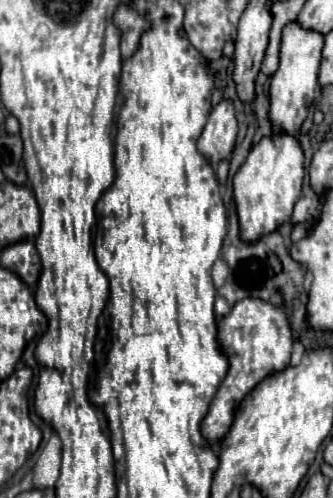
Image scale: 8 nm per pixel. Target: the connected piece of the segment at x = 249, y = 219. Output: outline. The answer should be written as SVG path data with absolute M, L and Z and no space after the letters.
M279 132L263 138L251 148L247 160L233 178L233 198L237 204L239 232L243 232L243 240L259 240L259 236L275 232L291 218L293 206L301 196L303 176L303 150L293 136Z

